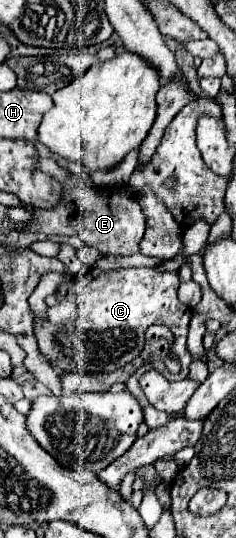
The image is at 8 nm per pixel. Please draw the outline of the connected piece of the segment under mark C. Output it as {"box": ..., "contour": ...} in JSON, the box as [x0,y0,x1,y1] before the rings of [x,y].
{"box":[34,266,192,372],"contour":[[[158,266],[148,268],[128,268],[128,270],[90,270],[90,276],[80,280],[78,284],[78,318],[72,322],[66,322],[66,326],[60,330],[52,322],[46,322],[40,326],[34,322],[34,334],[38,342],[40,354],[60,372],[70,372],[70,364],[76,372],[112,372],[122,368],[124,364],[132,362],[144,348],[144,332],[150,324],[164,324],[174,334],[174,354],[180,358],[180,364],[190,364],[190,352],[186,348],[186,336],[188,336],[188,324],[192,318],[192,310],[184,306],[178,296],[178,276],[166,270],[158,270]]]}

